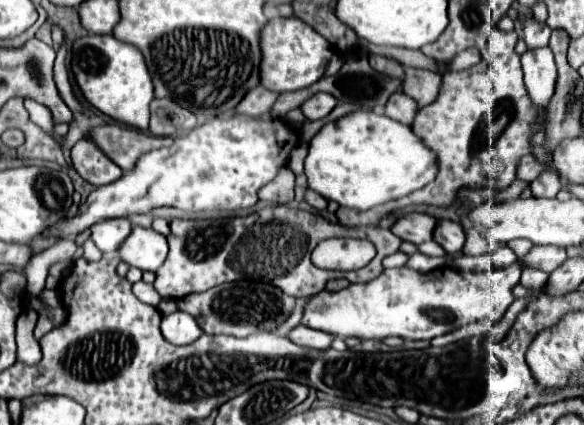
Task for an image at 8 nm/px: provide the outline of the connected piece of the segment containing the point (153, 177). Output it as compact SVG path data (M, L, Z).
M226 115L226 117L214 117L204 125L194 127L188 135L174 139L170 147L162 149L152 149L144 153L134 169L130 173L124 173L118 181L96 187L84 205L80 205L80 211L74 219L62 219L54 229L46 233L58 235L58 237L68 237L68 235L78 235L82 229L92 227L98 221L104 219L114 219L114 217L132 217L132 215L146 215L156 207L176 207L182 211L190 213L200 213L200 211L238 211L238 209L248 209L258 203L258 191L276 177L276 171L288 163L288 157L292 149L298 145L300 135L298 131L282 121L282 119L254 119L248 115Z

